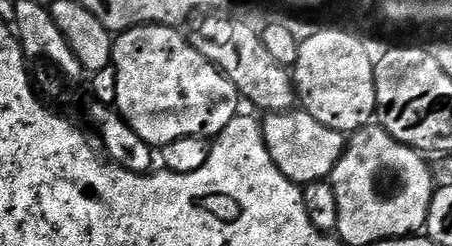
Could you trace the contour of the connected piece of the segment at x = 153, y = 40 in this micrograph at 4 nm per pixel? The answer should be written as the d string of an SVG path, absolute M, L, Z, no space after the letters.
M136 27L130 31L120 32L113 40L111 65L117 70L117 102L115 110L124 119L125 123L131 125L131 129L135 129L135 133L139 133L139 137L143 137L143 141L147 141L150 147L154 149L164 149L171 141L179 141L183 137L215 137L223 129L227 129L227 125L231 125L233 118L239 114L239 107L237 107L239 92L236 85L232 83L228 76L222 74L217 67L206 60L189 39L187 41L180 35L181 33L175 27Z

